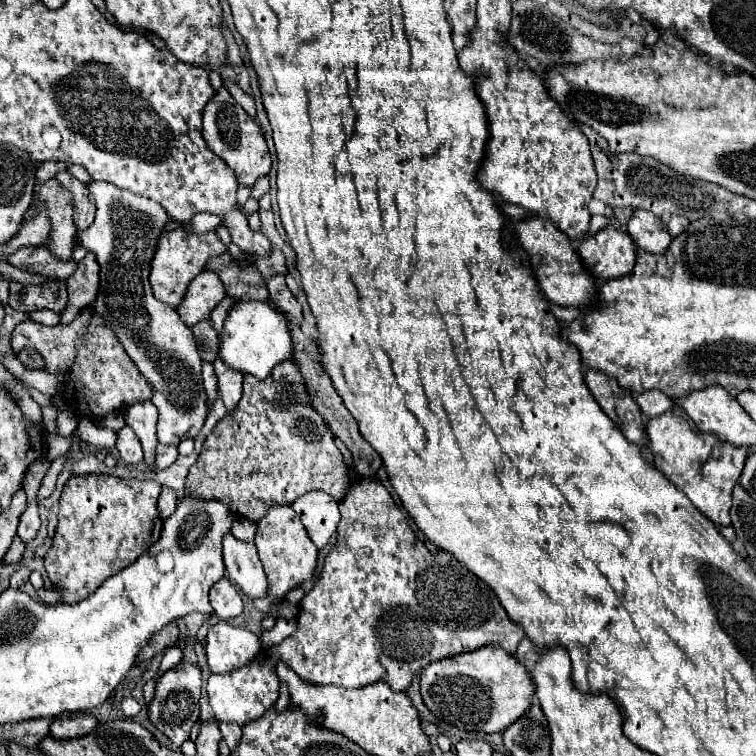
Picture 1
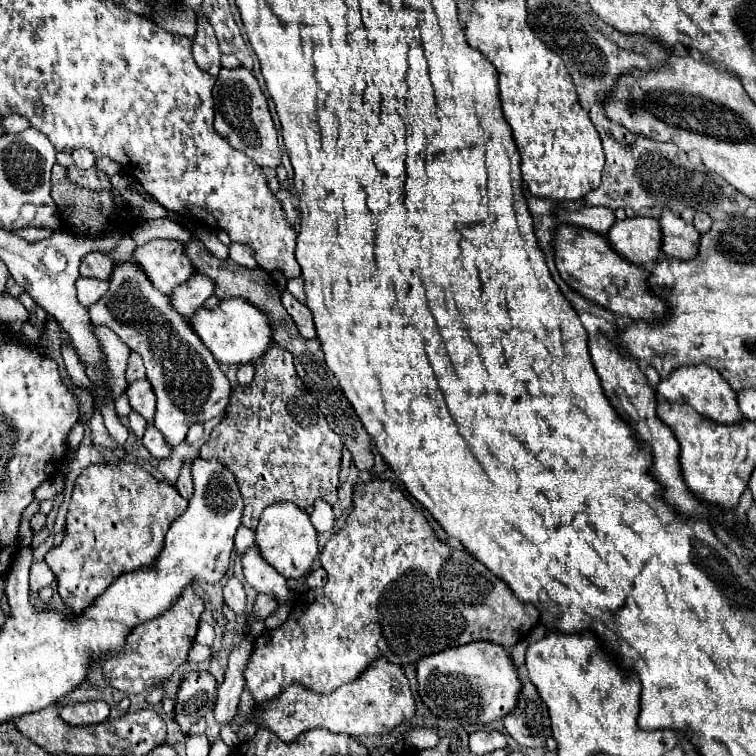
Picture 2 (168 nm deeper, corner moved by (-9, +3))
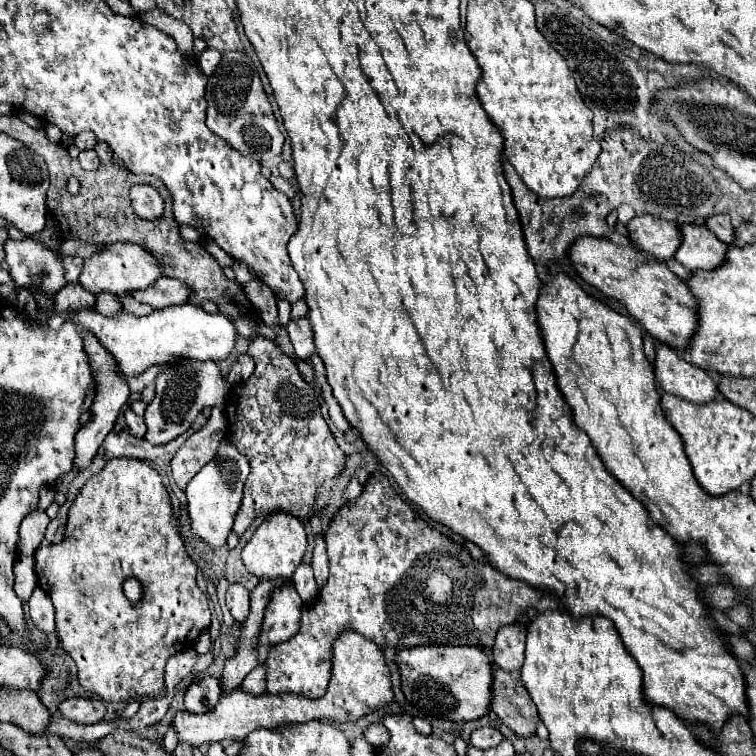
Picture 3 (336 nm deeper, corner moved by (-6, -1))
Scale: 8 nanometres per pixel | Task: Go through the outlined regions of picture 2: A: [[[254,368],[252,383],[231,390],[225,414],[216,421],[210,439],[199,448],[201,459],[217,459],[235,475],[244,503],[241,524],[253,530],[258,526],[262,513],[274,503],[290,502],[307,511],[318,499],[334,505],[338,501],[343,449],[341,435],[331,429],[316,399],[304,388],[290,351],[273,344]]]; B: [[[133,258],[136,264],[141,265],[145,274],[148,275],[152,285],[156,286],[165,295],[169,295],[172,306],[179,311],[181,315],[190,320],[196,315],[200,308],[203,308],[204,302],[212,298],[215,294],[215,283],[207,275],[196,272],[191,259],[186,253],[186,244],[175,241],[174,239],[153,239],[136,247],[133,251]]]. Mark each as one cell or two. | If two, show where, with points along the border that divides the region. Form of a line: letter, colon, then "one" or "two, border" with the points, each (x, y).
A: one
B: two, border (195, 271), (182, 283), (168, 294)

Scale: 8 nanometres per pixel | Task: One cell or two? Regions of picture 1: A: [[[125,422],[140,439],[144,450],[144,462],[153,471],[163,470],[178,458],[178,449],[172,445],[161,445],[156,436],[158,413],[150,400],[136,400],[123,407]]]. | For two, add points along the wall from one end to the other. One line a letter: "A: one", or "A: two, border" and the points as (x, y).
A: two, border (157, 442), (154, 447), (153, 463), (158, 469)

